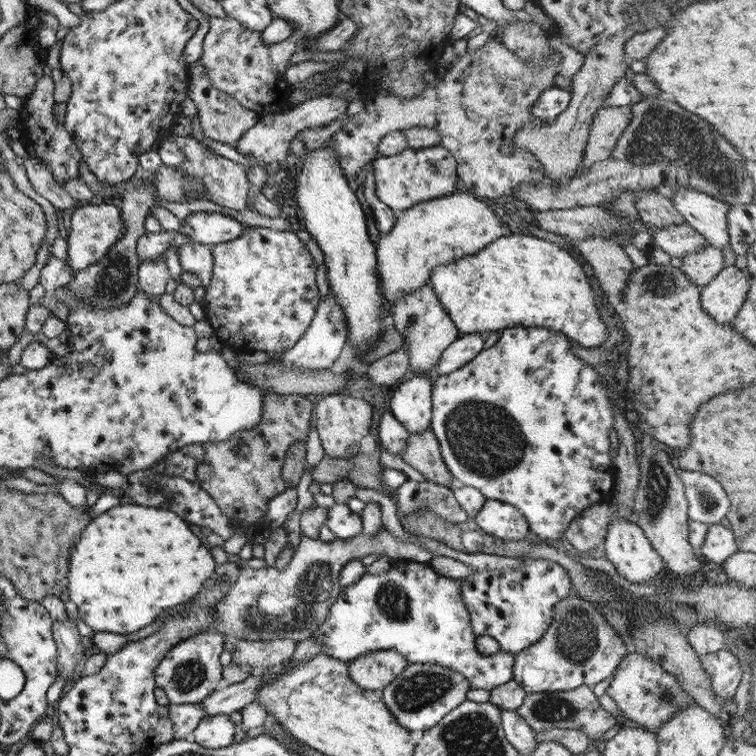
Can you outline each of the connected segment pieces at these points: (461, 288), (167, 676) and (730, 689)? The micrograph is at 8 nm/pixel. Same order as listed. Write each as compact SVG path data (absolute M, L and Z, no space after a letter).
M524 233L510 234L506 236L501 236L496 240L493 240L490 244L487 244L484 248L481 248L477 253L471 254L469 256L463 256L462 258L449 261L449 263L443 263L433 269L429 273L428 284L433 289L437 300L441 303L444 312L447 317L451 320L451 323L455 325L455 328L460 334L466 335L469 333L481 333L481 332L491 332L491 331L501 331L507 328L513 327L539 327L546 328L551 332L557 332L565 335L575 346L591 348L598 348L605 337L607 337L607 326L603 324L601 318L598 316L598 311L595 309L595 302L593 302L593 292L591 290L590 284L587 282L585 273L583 272L577 259L573 258L569 252L563 250L561 246L556 246L551 242L546 242L545 240L540 240L532 235L525 235Z
M219 631L199 633L174 644L157 662L153 670L154 684L163 690L171 708L180 704L199 703L215 689L222 679L218 660L226 640L225 635Z
M717 650L698 656L698 660L701 669L707 673L714 696L731 700L742 673L736 655L729 650Z

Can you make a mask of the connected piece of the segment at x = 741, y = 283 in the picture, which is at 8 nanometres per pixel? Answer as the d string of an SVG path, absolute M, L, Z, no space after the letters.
M733 265L723 267L709 283L699 288L701 309L713 323L731 324L745 301L747 291L749 282L745 271Z

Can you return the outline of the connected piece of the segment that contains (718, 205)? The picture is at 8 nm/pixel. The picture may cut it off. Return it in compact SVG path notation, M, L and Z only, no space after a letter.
M677 188L672 193L671 205L684 223L699 232L711 247L726 250L729 246L726 215L730 205L692 188Z

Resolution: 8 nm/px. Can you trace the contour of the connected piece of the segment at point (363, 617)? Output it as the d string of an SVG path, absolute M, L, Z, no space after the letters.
M406 560L400 567L392 567L381 574L363 573L357 581L343 587L333 604L329 606L328 615L315 632L315 640L320 653L329 658L349 664L362 654L370 651L394 651L403 656L409 664L435 664L462 674L469 689L491 691L512 680L514 655L497 651L483 656L476 650L469 614L461 600L459 592L461 580L439 574L428 562L417 563Z

